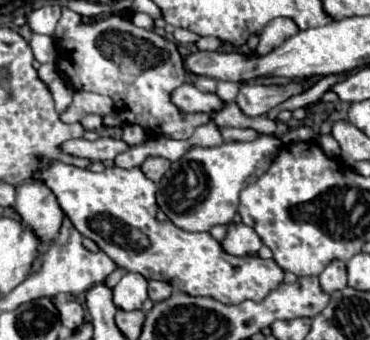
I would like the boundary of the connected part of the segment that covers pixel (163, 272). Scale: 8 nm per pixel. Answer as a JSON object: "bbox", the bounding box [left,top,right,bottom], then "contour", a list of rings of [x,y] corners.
{"bbox":[35,163,283,305],"contour":[[[53,163],[35,177],[49,185],[63,213],[83,237],[93,239],[119,267],[141,273],[145,279],[167,281],[177,291],[207,295],[225,305],[247,299],[261,301],[283,281],[283,269],[273,259],[263,261],[257,255],[235,257],[225,253],[221,243],[209,233],[189,233],[171,221],[159,221],[155,183],[137,167],[121,169],[111,165],[101,173],[93,173],[91,169]]]}

